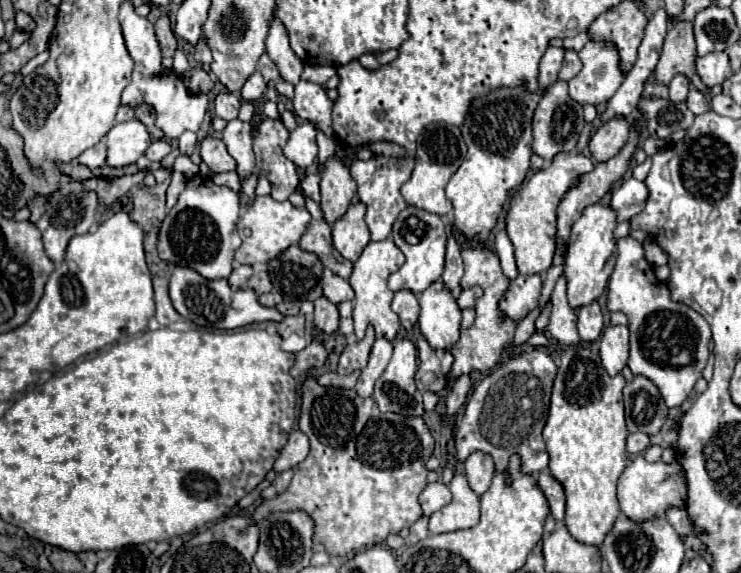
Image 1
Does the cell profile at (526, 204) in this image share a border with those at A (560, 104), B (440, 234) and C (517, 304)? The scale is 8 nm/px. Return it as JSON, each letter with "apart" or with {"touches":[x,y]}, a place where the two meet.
{"A":{"touches":[562,151]},"B":"apart","C":{"touches":[531,273]}}

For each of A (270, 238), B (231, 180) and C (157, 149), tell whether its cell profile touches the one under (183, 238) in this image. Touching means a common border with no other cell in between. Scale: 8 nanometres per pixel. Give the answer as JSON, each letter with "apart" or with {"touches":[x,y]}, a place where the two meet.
{"A":{"touches":[239,236]},"B":{"touches":[223,184]},"C":"apart"}

